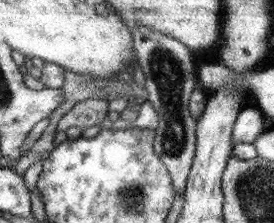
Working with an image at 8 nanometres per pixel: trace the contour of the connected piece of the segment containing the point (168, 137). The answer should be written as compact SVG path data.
M148 27L134 29L133 38L137 53L137 62L146 80L144 89L147 94L147 100L152 103L160 116L160 123L155 129L153 148L167 167L175 192L181 194L186 187L187 177L195 156L195 127L197 121L191 116L191 111L188 109L188 102L191 100L192 92L195 90L195 85L197 84L198 61L192 57L194 53L192 53L193 50L189 47L180 43L177 39L164 36L162 33L156 33L156 31L150 31Z

